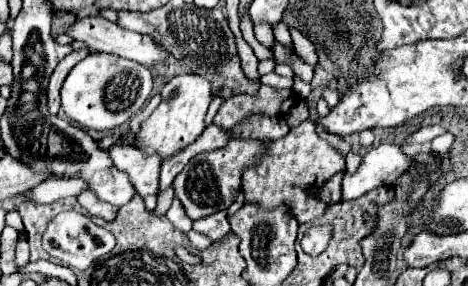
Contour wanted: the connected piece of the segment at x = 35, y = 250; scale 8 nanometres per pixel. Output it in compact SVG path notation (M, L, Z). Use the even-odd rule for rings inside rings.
M64 198L64 200L58 200L56 204L48 204L48 206L42 206L42 204L32 204L32 202L22 202L18 206L18 214L22 216L22 222L24 222L24 230L26 230L26 240L30 244L30 262L36 262L36 260L50 260L55 263L55 259L48 256L44 252L42 246L40 246L40 238L46 230L46 224L60 212L64 210L76 210L82 212L82 206L78 204L76 198Z

